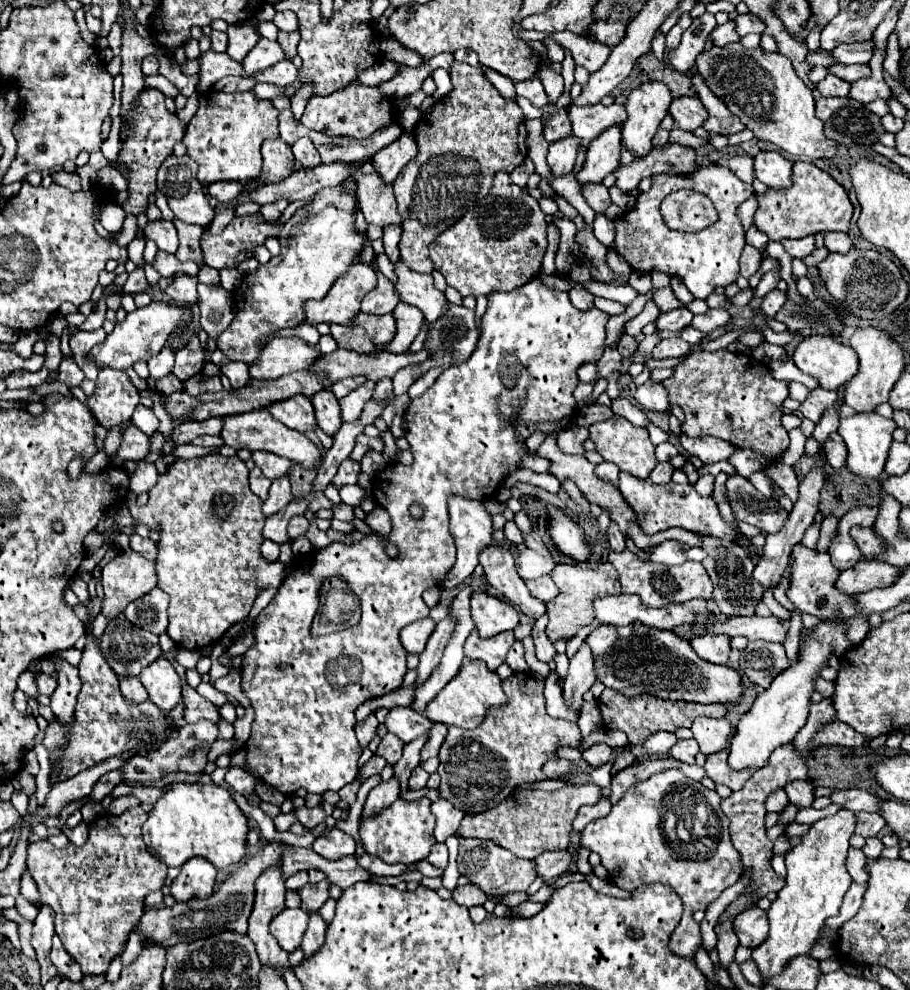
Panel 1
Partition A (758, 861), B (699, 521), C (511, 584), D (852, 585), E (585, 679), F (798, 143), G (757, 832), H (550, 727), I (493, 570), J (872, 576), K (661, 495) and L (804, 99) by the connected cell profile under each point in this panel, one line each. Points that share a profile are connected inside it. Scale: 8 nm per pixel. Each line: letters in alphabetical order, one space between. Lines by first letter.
A G
B K
C I
D J
E
F L
H

